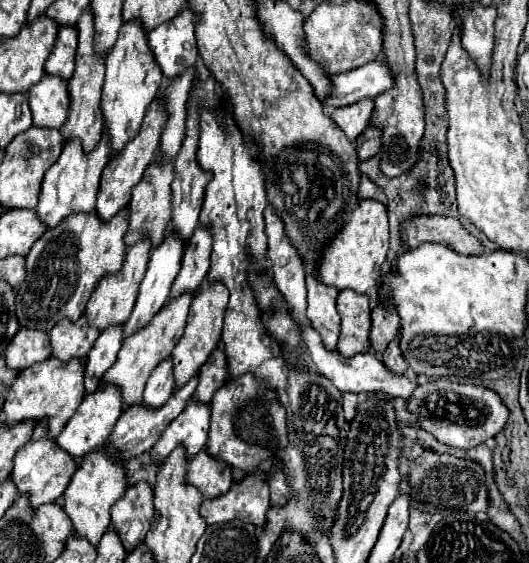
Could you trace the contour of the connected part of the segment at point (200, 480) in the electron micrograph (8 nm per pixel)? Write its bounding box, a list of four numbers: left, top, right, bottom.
[186,449,234,499]

